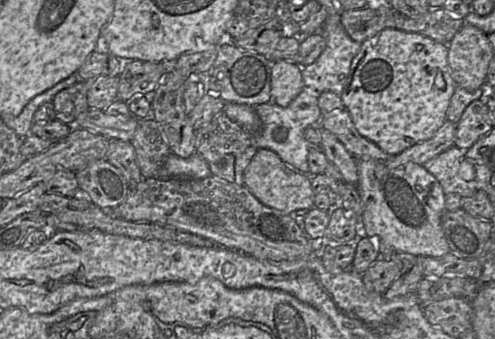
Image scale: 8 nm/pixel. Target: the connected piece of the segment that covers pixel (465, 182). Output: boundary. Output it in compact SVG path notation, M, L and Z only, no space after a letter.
M452 146L423 165L436 177L446 195L455 193L469 197L478 191L476 170L466 158L467 150Z

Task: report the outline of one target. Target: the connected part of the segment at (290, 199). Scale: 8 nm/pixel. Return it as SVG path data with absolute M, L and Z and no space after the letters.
M258 149L244 172L244 186L264 205L285 214L314 207L315 193L311 186L311 175L289 167L272 150Z

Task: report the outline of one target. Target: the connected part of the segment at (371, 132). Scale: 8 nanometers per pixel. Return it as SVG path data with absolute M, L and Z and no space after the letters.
M386 28L375 36L361 43L358 54L352 60L350 73L347 78L346 87L342 92L341 100L345 109L350 113L352 121L358 132L365 138L374 142L381 150L390 155L397 155L415 144L427 141L432 138L439 128L446 121L447 111L450 106L451 98L457 85L452 78L448 65L448 45L439 43L429 37L415 32L407 32L400 29Z

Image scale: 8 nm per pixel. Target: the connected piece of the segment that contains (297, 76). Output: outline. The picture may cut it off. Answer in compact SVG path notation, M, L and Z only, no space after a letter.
M287 60L271 62L271 100L287 107L303 88L302 67Z

